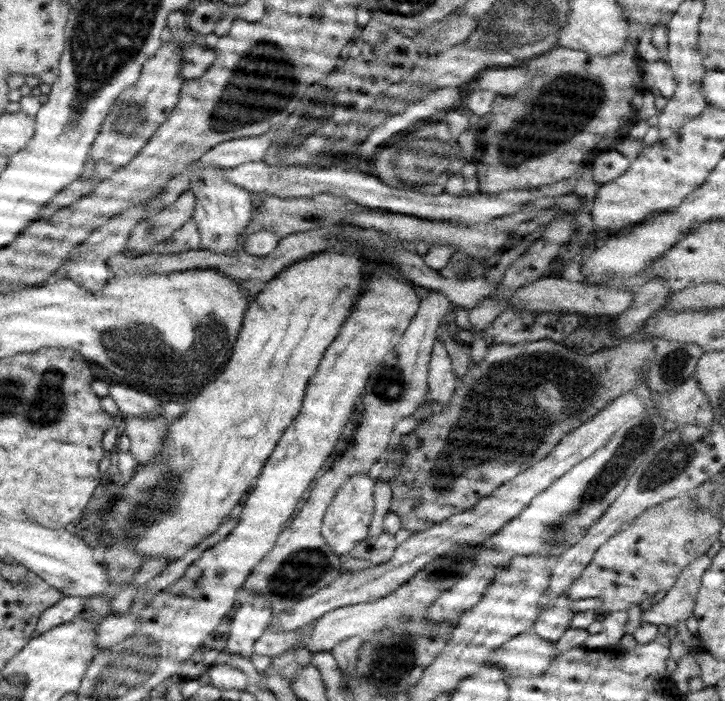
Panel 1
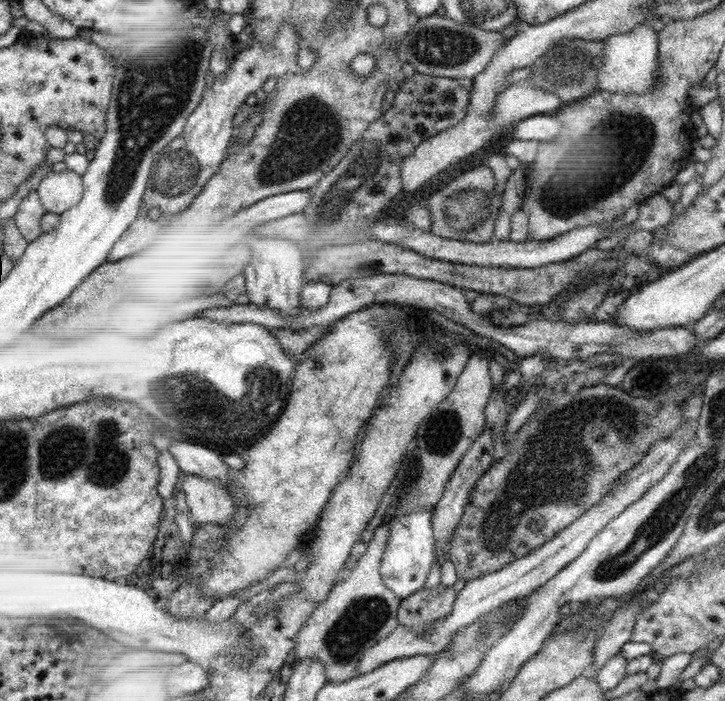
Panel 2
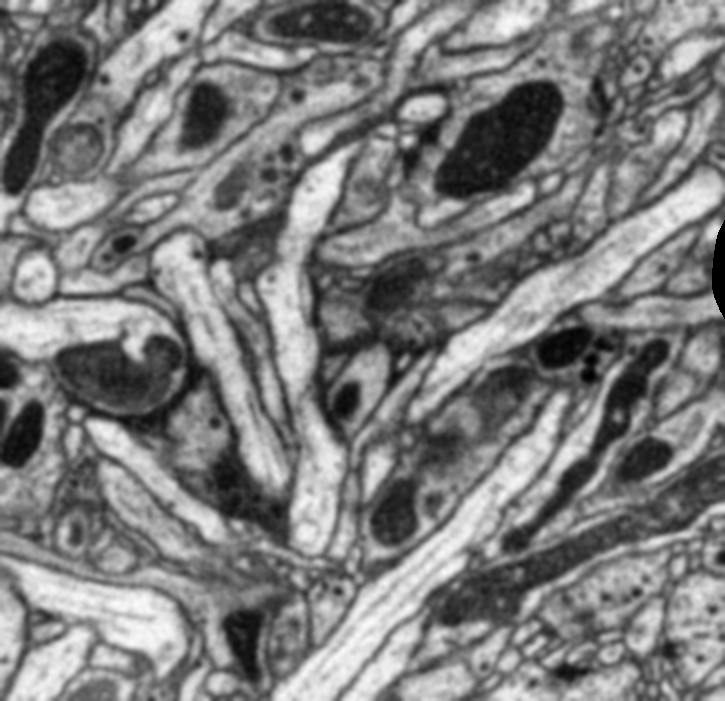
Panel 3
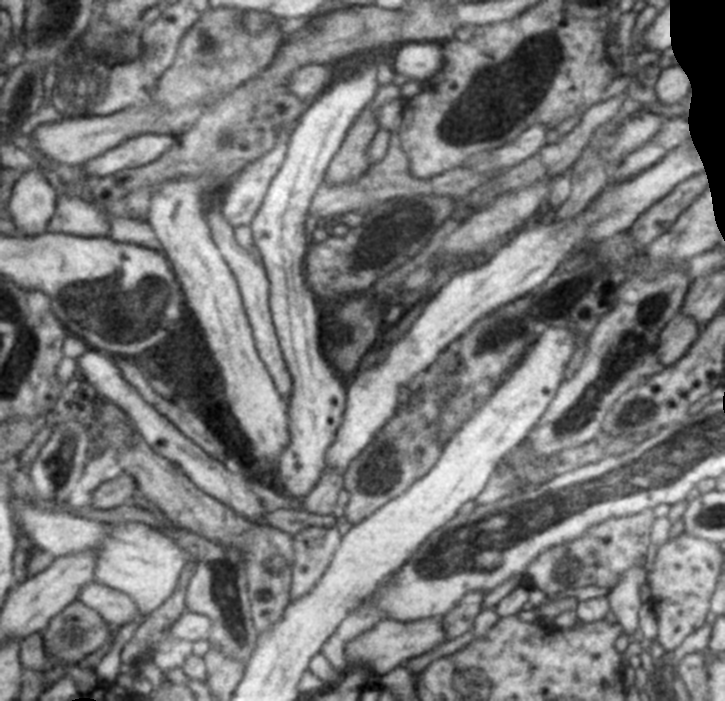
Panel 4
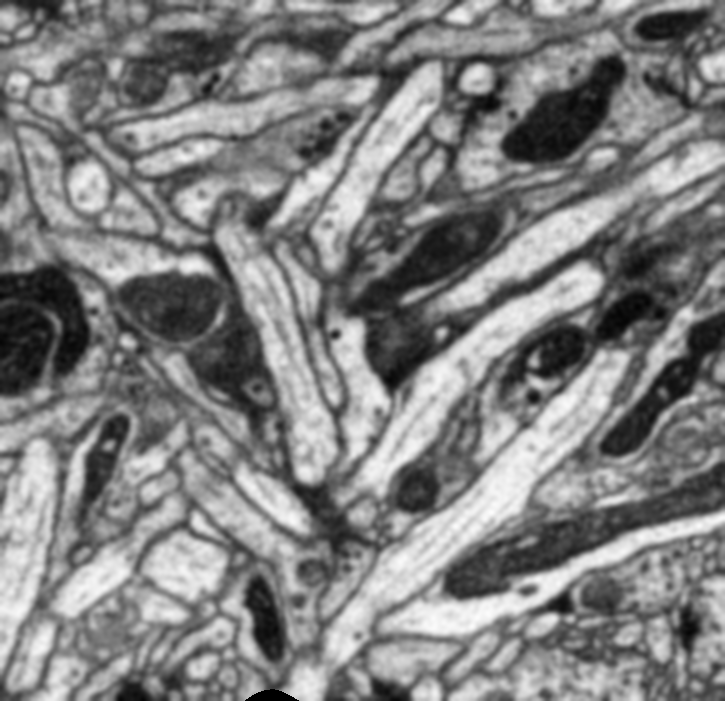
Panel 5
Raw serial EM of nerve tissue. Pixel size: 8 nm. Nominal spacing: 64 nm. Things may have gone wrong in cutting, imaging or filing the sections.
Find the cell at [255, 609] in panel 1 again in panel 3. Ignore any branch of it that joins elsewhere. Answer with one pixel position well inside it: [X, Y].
[190, 699]

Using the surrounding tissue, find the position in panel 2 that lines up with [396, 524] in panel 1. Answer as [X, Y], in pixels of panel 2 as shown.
[453, 573]

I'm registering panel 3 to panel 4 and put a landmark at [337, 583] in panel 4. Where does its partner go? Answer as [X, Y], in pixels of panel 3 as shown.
[354, 636]

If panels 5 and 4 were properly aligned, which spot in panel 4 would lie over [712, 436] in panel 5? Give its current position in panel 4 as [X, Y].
[668, 406]

